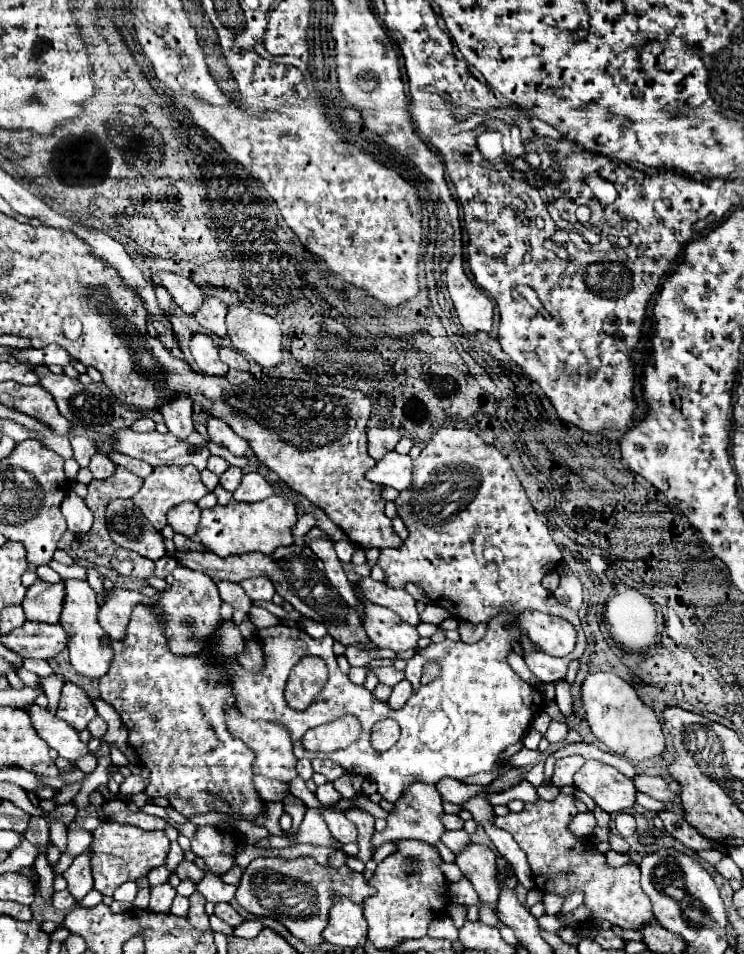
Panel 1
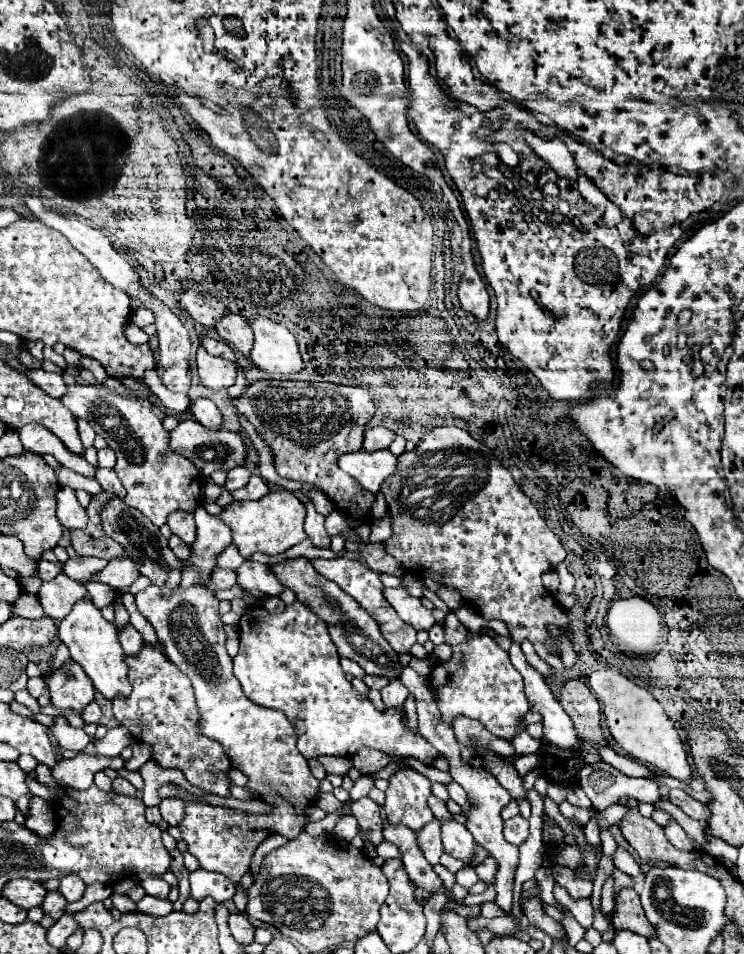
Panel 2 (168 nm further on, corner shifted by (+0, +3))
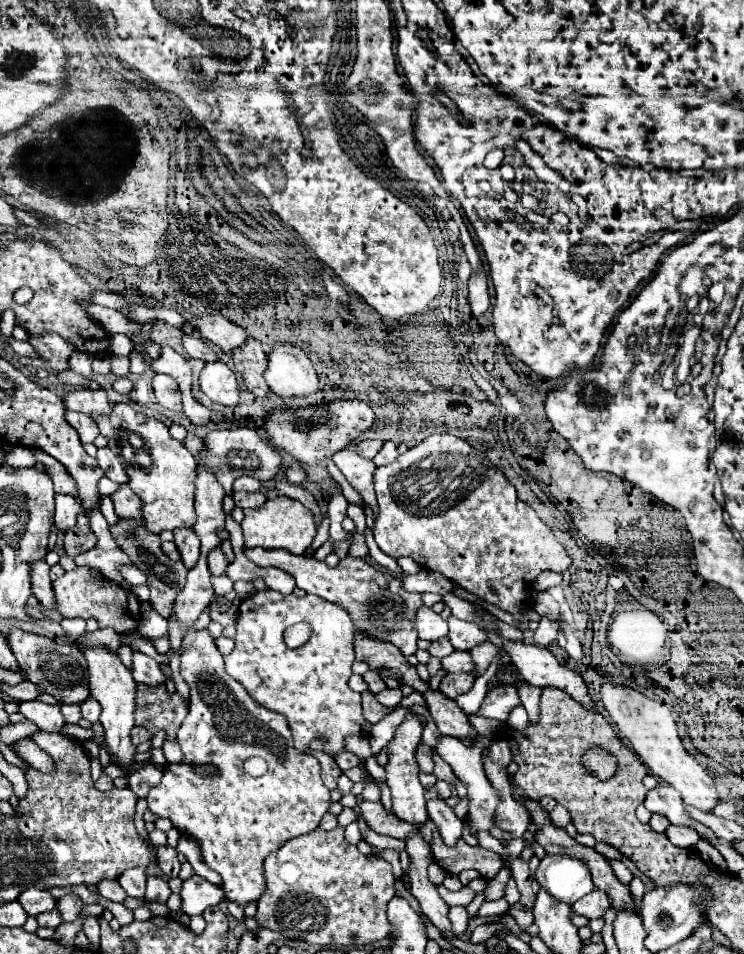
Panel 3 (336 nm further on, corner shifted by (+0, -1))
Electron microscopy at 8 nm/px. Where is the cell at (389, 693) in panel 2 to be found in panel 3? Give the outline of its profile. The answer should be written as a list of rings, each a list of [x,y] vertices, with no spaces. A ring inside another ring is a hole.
[[[386,688],[384,692],[376,694],[376,700],[378,700],[382,706],[398,706],[400,700],[402,700],[402,692],[400,692],[398,688],[396,688],[396,690]]]

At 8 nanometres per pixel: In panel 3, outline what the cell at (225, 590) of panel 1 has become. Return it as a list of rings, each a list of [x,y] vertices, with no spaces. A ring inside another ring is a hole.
[[[216,548],[216,550],[208,552],[208,568],[210,568],[212,574],[216,574],[216,576],[224,574],[226,566],[228,566],[228,560],[226,560],[222,548]]]

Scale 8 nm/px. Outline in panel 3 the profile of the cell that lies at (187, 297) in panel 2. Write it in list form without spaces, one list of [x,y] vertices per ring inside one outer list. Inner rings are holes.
[[[220,314],[202,316],[198,320],[198,332],[208,342],[212,342],[214,346],[218,346],[226,354],[232,354],[236,348],[242,348],[244,346],[244,340],[248,338],[246,330],[242,330],[236,324],[232,324],[230,320],[226,320]]]

